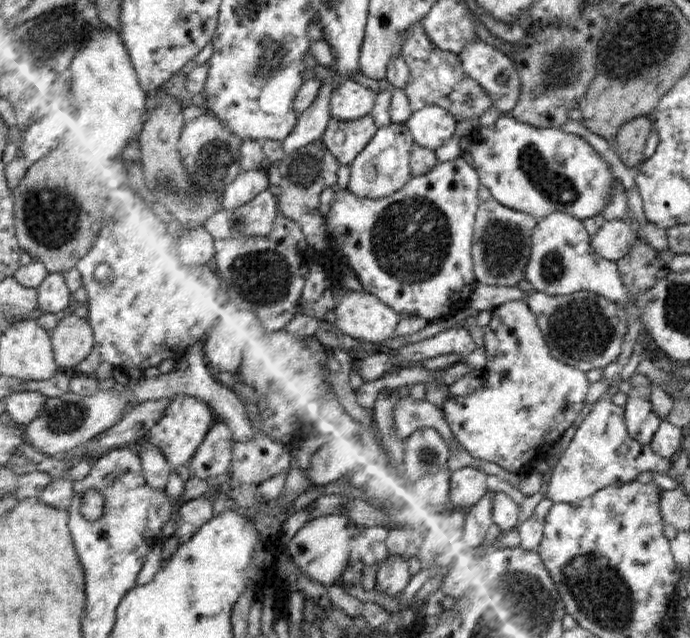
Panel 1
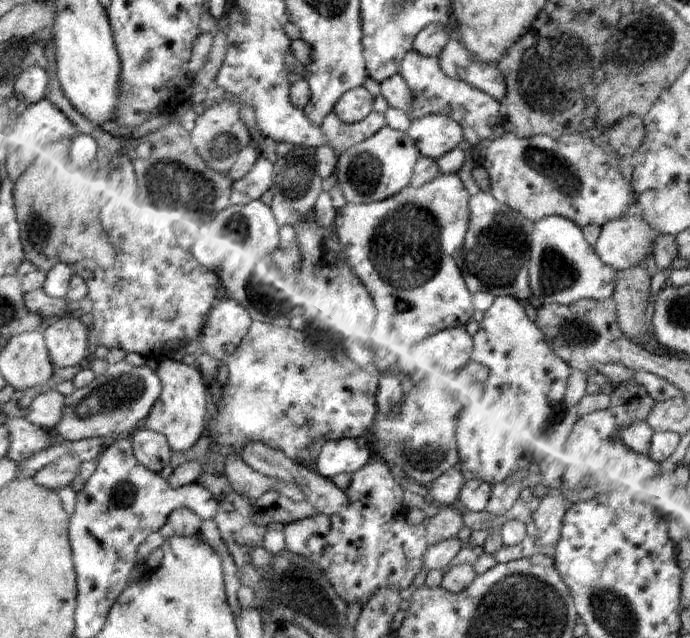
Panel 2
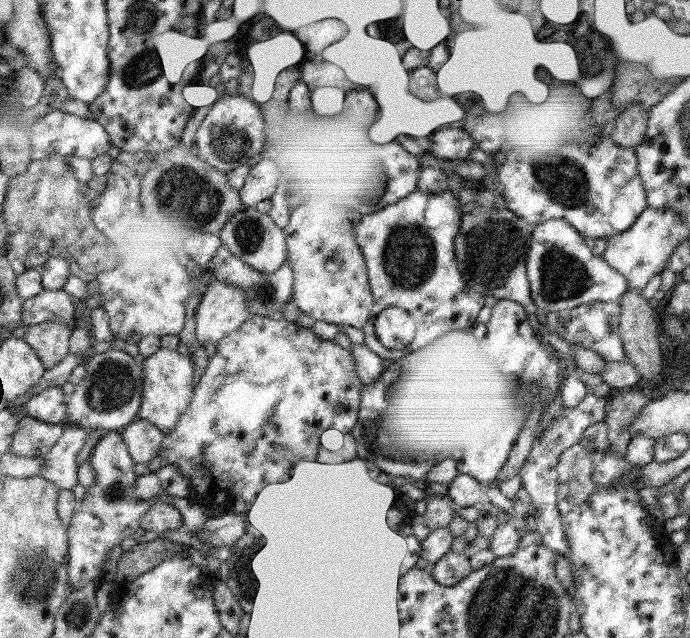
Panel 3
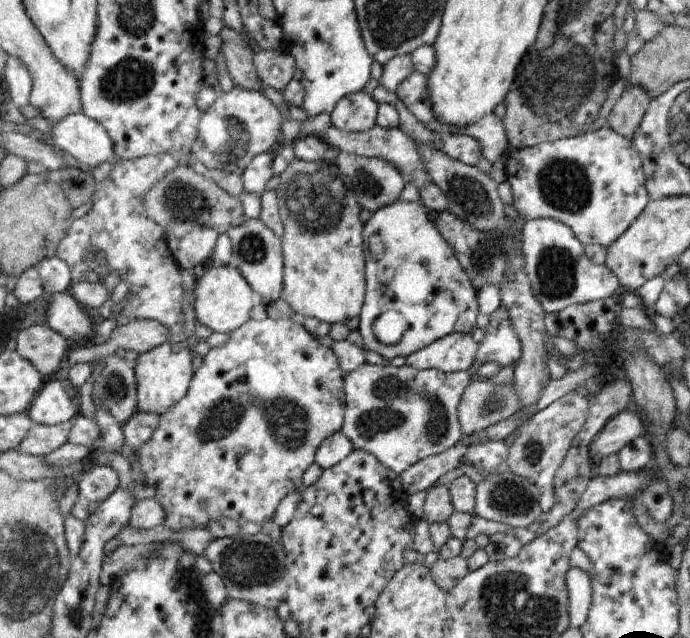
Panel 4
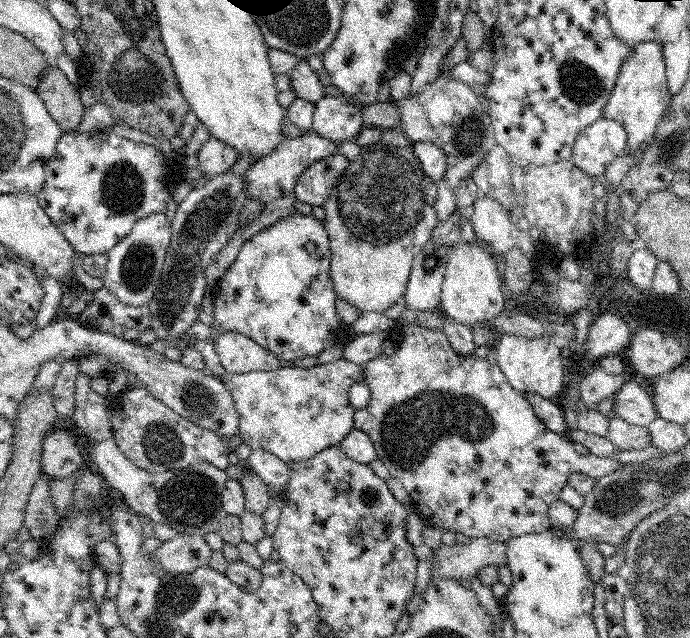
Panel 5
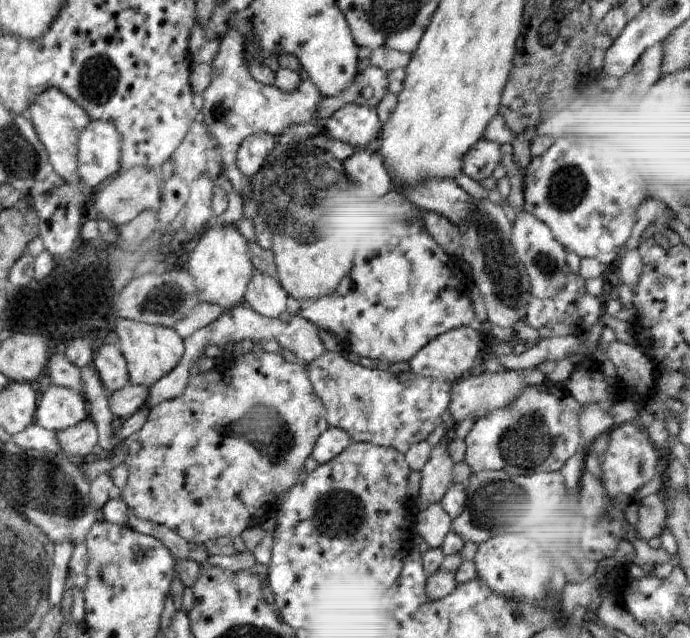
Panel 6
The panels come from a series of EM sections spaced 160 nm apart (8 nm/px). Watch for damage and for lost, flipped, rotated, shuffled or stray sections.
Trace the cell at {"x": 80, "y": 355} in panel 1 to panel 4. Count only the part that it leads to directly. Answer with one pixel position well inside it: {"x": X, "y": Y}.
{"x": 46, "y": 349}

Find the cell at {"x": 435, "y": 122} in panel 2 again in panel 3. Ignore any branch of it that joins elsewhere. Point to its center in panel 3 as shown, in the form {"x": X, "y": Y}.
{"x": 451, "y": 145}

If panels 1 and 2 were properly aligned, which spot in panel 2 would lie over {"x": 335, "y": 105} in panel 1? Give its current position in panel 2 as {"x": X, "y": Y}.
{"x": 334, "y": 108}

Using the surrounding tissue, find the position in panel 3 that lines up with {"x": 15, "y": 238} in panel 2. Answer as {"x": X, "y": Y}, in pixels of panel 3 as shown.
{"x": 9, "y": 235}

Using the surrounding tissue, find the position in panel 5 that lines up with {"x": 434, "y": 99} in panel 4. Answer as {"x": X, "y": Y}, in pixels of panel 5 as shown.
{"x": 255, "y": 99}

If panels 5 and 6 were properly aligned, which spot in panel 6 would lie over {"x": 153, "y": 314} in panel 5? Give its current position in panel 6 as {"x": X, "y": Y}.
{"x": 536, "y": 314}

